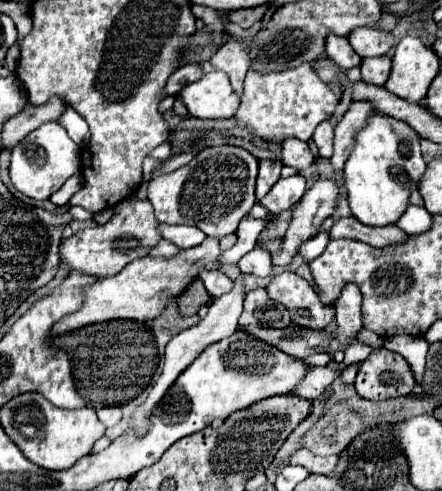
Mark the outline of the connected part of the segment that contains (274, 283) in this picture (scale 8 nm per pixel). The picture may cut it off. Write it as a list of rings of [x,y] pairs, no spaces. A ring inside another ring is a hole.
[[[294,271],[274,275],[266,291],[276,303],[282,303],[290,311],[292,323],[300,327],[322,331],[334,319],[334,307],[324,305],[310,283]]]

